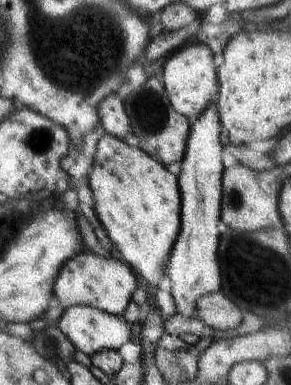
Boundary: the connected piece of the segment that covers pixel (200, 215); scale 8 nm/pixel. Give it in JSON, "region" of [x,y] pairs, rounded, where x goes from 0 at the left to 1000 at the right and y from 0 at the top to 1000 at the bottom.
{"region":[[[739,262],[711,275],[711,286],[663,317],[629,416],[622,449],[608,473],[629,504],[629,592],[615,608],[615,629],[588,655],[570,691],[570,712],[588,722],[588,764],[601,779],[605,816],[670,826],[677,821],[677,779],[704,764],[732,764],[759,751],[759,696],[746,675],[746,634],[759,597],[763,452],[759,421],[766,377],[753,364],[759,338],[756,306],[735,278]]]}

